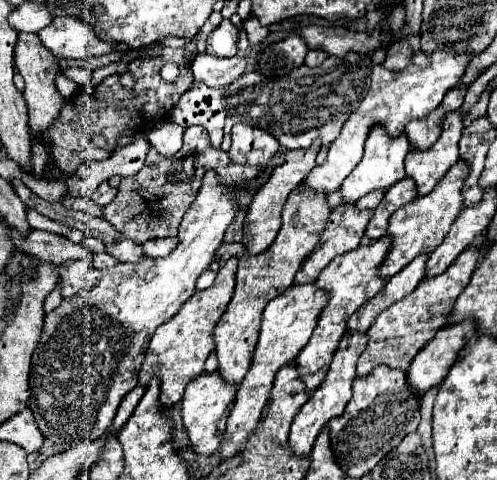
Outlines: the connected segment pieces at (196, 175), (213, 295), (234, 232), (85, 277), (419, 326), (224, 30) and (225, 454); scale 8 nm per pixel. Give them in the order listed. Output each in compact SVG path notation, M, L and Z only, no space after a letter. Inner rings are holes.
M190 127L184 131L184 145L174 157L164 158L150 146L144 167L132 177L122 177L118 195L104 207L104 219L134 243L156 237L176 237L178 225L188 207L194 203L202 177L208 169L216 169L222 183L238 187L254 179L258 175L258 169L262 167L232 163L222 149L210 147L208 133L202 127ZM144 173L149 173L149 181Z
M230 257L224 263L224 267L218 271L214 283L204 291L196 291L190 297L190 301L186 301L172 319L168 319L164 325L160 325L156 329L154 337L150 339L146 359L138 373L138 383L146 387L152 377L158 377L160 379L160 403L164 407L176 405L182 399L182 393L184 393L184 387L188 385L188 381L192 381L194 377L198 377L204 371L204 361L214 349L212 329L218 323L218 317L224 313L224 309L234 293L236 263L238 263L236 257Z
M242 205L242 213L238 215L238 221L234 221L234 225L230 225L230 229L226 231L226 243L240 243L240 239L242 239L242 221L244 221L244 213L246 213L246 207Z
M74 259L74 261L66 261L60 273L60 281L58 281L58 289L62 293L62 297L72 297L74 293L82 291L82 289L90 289L94 287L94 281L98 281L100 273L92 267L90 259Z
M472 245L472 249L464 249L458 259L438 277L432 279L422 279L418 283L418 287L404 299L396 301L392 307L388 307L386 311L380 313L380 317L376 317L376 321L372 323L372 327L368 329L366 337L366 349L358 359L356 365L356 375L364 377L368 375L374 367L378 365L388 365L392 369L400 369L406 371L408 365L412 363L412 359L416 357L416 353L436 335L436 331L444 325L446 313L450 313L456 297L462 293L462 289L468 285L470 275L476 267L480 253L478 249Z
M224 19L206 39L208 47L206 47L206 53L210 55L216 55L216 57L230 57L230 55L236 55L238 47L236 47L236 27Z
M302 285L302 289L286 289L282 295L274 297L272 301L268 301L264 313L262 313L262 327L260 327L260 337L252 355L252 363L250 369L246 373L246 377L242 379L242 383L238 385L236 397L230 405L230 413L226 419L226 431L224 437L220 441L220 459L232 459L238 455L238 451L244 447L246 437L256 429L262 409L270 397L270 389L272 389L272 381L278 373L280 367L288 365L290 361L294 361L294 357L298 355L298 351L308 343L312 329L316 327L316 319L322 311L322 307L326 305L326 293L320 291L314 285Z

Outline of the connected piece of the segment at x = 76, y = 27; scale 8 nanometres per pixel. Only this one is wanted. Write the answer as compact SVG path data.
M56 15L50 25L38 31L38 37L54 57L66 59L100 57L112 53L118 47L116 43L98 39L86 21L72 15Z

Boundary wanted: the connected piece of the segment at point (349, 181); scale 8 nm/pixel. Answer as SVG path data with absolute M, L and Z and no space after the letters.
M382 127L372 129L370 137L366 139L366 149L364 149L362 161L354 167L354 171L346 177L346 181L340 187L342 199L346 203L354 203L354 201L358 201L360 197L364 197L370 191L386 191L394 183L404 179L406 177L406 173L404 173L404 157L408 153L410 153L410 143L408 143L406 135L400 135L400 137L392 139L392 137L388 137L384 133Z

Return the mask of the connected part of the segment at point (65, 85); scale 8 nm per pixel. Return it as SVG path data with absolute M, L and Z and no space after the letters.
M58 73L56 75L56 89L64 98L71 99L79 91L79 86L62 73Z

